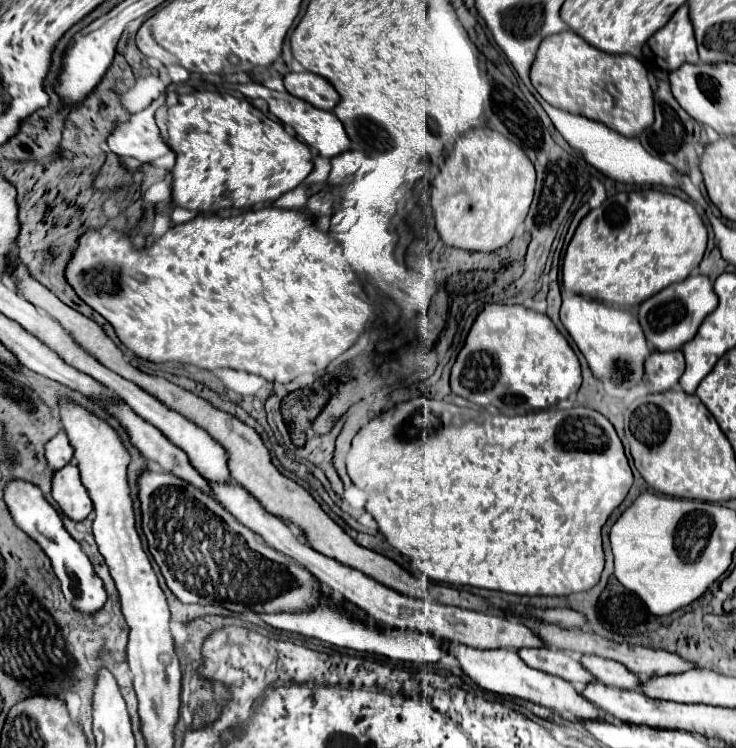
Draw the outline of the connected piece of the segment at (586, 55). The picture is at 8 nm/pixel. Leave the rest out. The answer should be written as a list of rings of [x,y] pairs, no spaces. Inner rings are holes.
[[[573,31],[541,43],[531,67],[531,83],[549,105],[599,121],[625,137],[637,137],[653,123],[653,91],[643,63],[631,55],[603,53]]]

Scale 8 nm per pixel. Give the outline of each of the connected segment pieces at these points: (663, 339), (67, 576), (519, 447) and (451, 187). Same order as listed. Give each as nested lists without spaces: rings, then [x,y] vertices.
[[[691,275],[689,279],[681,283],[673,283],[663,291],[659,291],[657,295],[645,299],[645,303],[639,305],[637,319],[641,323],[645,339],[657,351],[675,351],[683,343],[695,337],[697,327],[715,307],[717,307],[717,295],[713,291],[713,283],[703,275]]]
[[[11,479],[3,489],[3,499],[5,499],[5,505],[9,507],[9,513],[13,515],[13,521],[29,537],[33,537],[43,547],[45,555],[51,559],[53,571],[55,571],[57,579],[61,581],[61,591],[63,591],[67,603],[83,615],[101,611],[101,607],[107,601],[103,581],[95,575],[89,557],[81,551],[81,545],[77,541],[73,541],[73,537],[65,531],[59,513],[45,501],[39,487],[33,487],[33,483],[25,483],[21,479]]]
[[[423,395],[391,407],[389,411],[381,413],[359,429],[347,455],[347,473],[353,485],[367,493],[365,511],[373,515],[387,543],[395,547],[401,555],[409,557],[413,567],[423,571],[429,579],[447,585],[471,585],[479,589],[493,589],[515,595],[571,595],[591,589],[599,581],[605,563],[601,549],[601,527],[605,525],[613,509],[621,505],[633,485],[633,473],[613,425],[593,409],[547,409],[539,413],[507,417],[501,413],[491,415],[481,409],[457,407],[453,403],[427,399]]]
[[[471,129],[461,135],[431,183],[435,229],[449,247],[465,251],[495,251],[507,245],[523,223],[535,189],[535,169],[527,155],[491,129]]]

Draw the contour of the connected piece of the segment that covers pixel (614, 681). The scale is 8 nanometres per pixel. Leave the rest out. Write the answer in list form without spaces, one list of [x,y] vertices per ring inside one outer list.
[[[583,655],[581,665],[601,683],[609,687],[619,687],[619,689],[639,689],[639,679],[633,675],[627,667],[623,667],[617,661],[601,659],[597,655]]]

